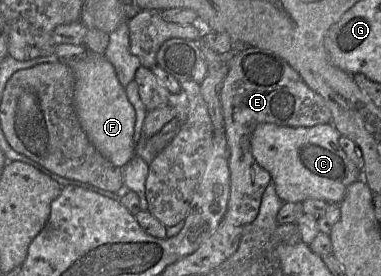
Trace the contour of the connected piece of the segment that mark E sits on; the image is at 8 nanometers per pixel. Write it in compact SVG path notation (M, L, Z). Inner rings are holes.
M258 47L237 52L229 63L220 90L220 104L229 149L230 194L223 220L237 226L251 224L258 215L262 195L271 181L251 152L251 135L261 123L287 127L330 124L331 113L323 98L310 89L284 59Z

